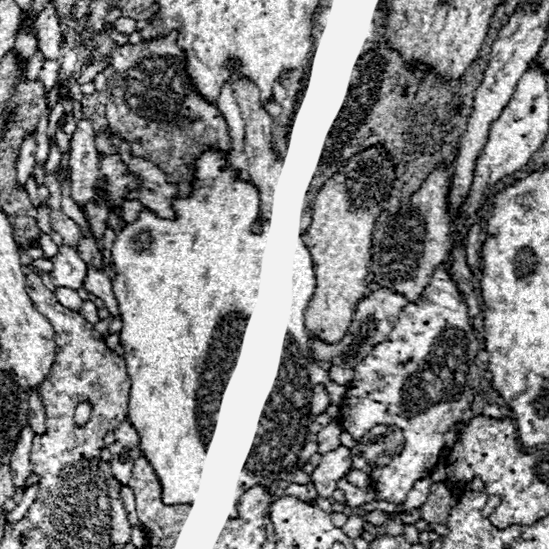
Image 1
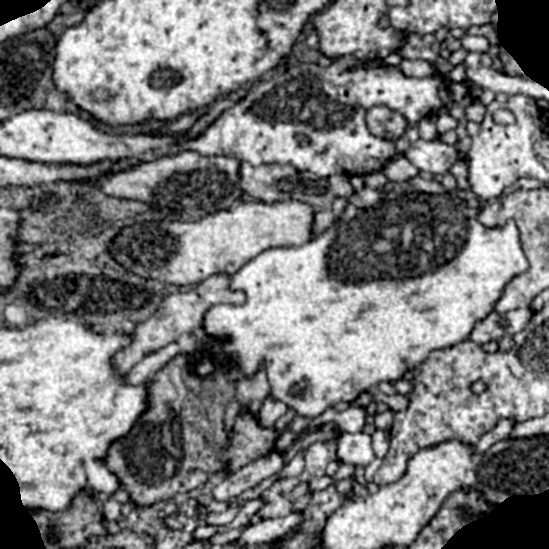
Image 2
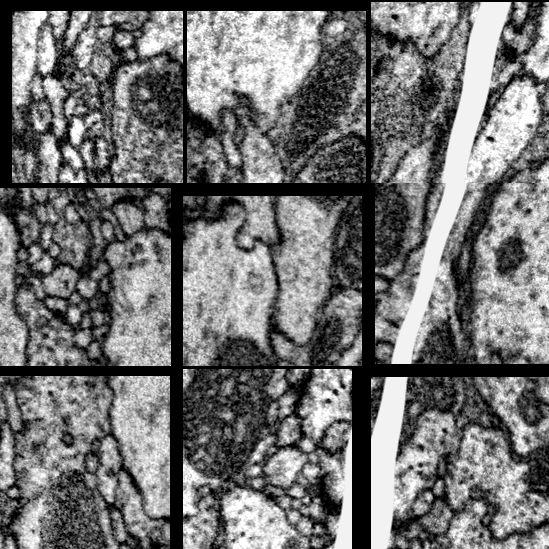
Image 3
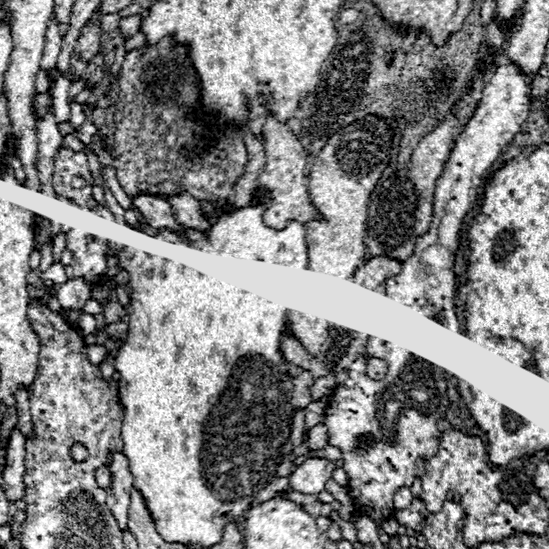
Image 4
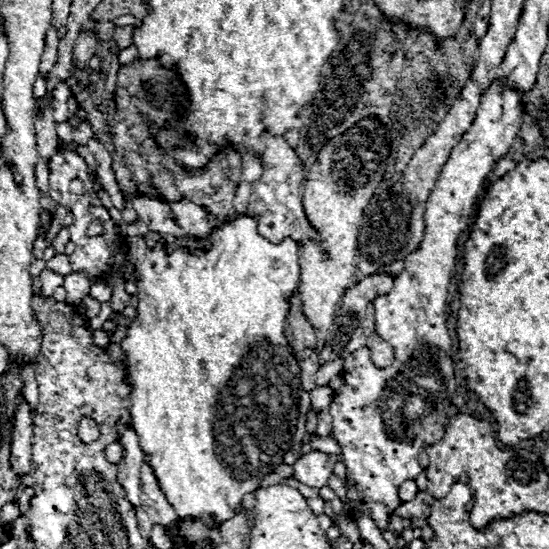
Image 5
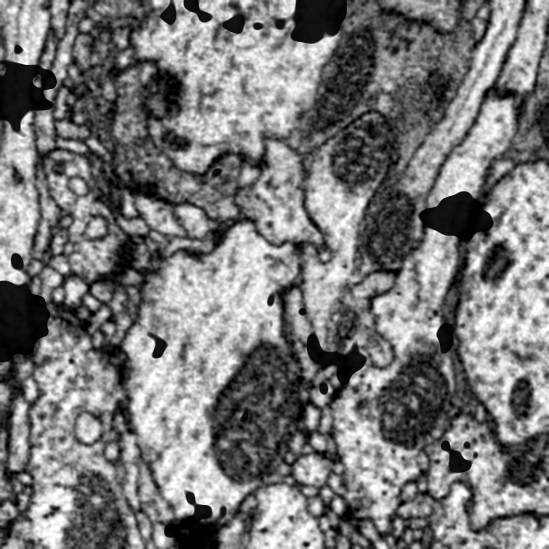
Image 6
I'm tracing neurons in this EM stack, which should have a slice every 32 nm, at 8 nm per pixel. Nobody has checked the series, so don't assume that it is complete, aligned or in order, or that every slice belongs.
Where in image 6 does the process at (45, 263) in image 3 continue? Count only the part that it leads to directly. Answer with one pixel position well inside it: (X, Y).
(60, 264)

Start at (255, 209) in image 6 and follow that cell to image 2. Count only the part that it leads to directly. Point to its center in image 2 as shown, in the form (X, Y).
(181, 312)

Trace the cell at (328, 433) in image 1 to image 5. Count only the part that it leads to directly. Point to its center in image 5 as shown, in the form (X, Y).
(324, 421)

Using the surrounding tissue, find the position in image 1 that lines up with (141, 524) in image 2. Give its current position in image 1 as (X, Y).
(99, 49)

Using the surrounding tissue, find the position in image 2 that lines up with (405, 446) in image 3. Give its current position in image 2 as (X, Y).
(371, 105)

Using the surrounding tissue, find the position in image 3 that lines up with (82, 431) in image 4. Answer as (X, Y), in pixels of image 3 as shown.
(69, 418)

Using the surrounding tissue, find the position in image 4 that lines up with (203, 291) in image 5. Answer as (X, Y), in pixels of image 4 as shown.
(196, 306)

